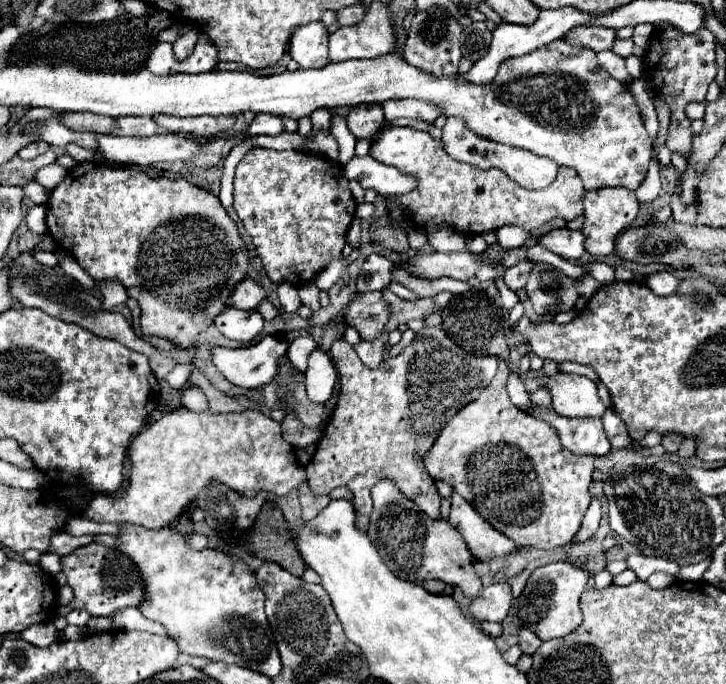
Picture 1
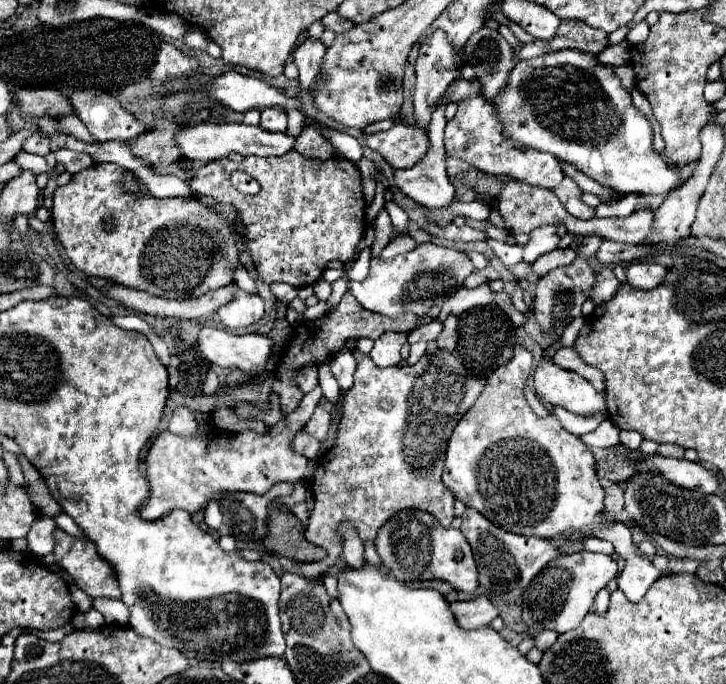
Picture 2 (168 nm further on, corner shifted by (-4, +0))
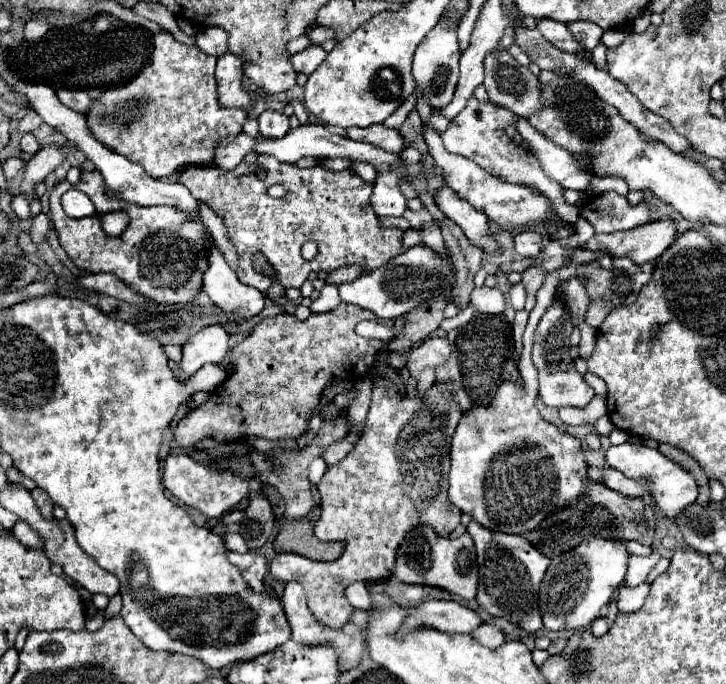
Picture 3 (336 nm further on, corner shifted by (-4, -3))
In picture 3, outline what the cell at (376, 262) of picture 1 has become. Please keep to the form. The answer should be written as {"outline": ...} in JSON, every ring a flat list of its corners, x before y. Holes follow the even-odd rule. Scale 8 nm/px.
{"outline":[[415,245,411,249,405,249,401,255,389,259,387,265,373,269,355,281,341,283,339,295,341,301,369,309,381,319,395,319,421,307,425,297,431,299,437,295,447,295,453,289,453,281,455,281,455,269,447,257,437,255,429,247]]}

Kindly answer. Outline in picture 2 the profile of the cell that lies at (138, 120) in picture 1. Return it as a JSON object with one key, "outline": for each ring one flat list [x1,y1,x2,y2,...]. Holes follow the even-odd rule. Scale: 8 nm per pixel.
{"outline":[[79,88,67,94,67,100,73,104,77,116,85,122,89,132,99,140,131,140,143,130,147,124,131,116,123,110,109,94,97,88]]}

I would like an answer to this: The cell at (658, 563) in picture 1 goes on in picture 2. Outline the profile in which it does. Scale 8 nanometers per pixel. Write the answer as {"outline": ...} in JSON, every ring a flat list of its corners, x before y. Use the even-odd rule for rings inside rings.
{"outline":[[517,342,511,362,497,368,487,378,483,394,479,396,475,406,469,412,465,412,465,416,459,420,459,424,455,426,449,438,443,484,455,494,455,498,465,502,465,506,475,508,477,512,487,516,493,524,513,534,553,538,557,534,569,534,569,532,583,532,583,534,591,532,597,538,613,542,615,550,627,562,627,566,617,578,619,590,623,590,623,594,631,602,639,602,645,596,647,588,659,578,659,570,633,544,631,530,627,526,605,526,601,522,603,486,599,484,595,458,591,450,581,442,581,438,567,432,555,416,547,416,547,418,535,416,535,412,531,410,523,394,523,388,527,386,527,380,531,376,531,366,533,366,531,352]]}

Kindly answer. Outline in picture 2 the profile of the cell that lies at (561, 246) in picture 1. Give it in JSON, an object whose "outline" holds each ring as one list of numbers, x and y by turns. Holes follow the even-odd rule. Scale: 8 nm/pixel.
{"outline":[[553,226,535,228,535,230,529,234,527,246,523,246,523,262,533,264,539,256,543,256,543,254,555,250,557,242,559,242,557,228,553,228]]}

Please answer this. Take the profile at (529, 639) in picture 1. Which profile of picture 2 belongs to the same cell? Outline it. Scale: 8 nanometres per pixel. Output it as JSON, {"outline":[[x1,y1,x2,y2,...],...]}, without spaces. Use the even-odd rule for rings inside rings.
{"outline":[[543,630,541,634,537,634,535,636,535,646,539,648,539,650,547,650,549,646,553,646,555,644,555,640,557,640,557,632,553,632,553,630]]}

